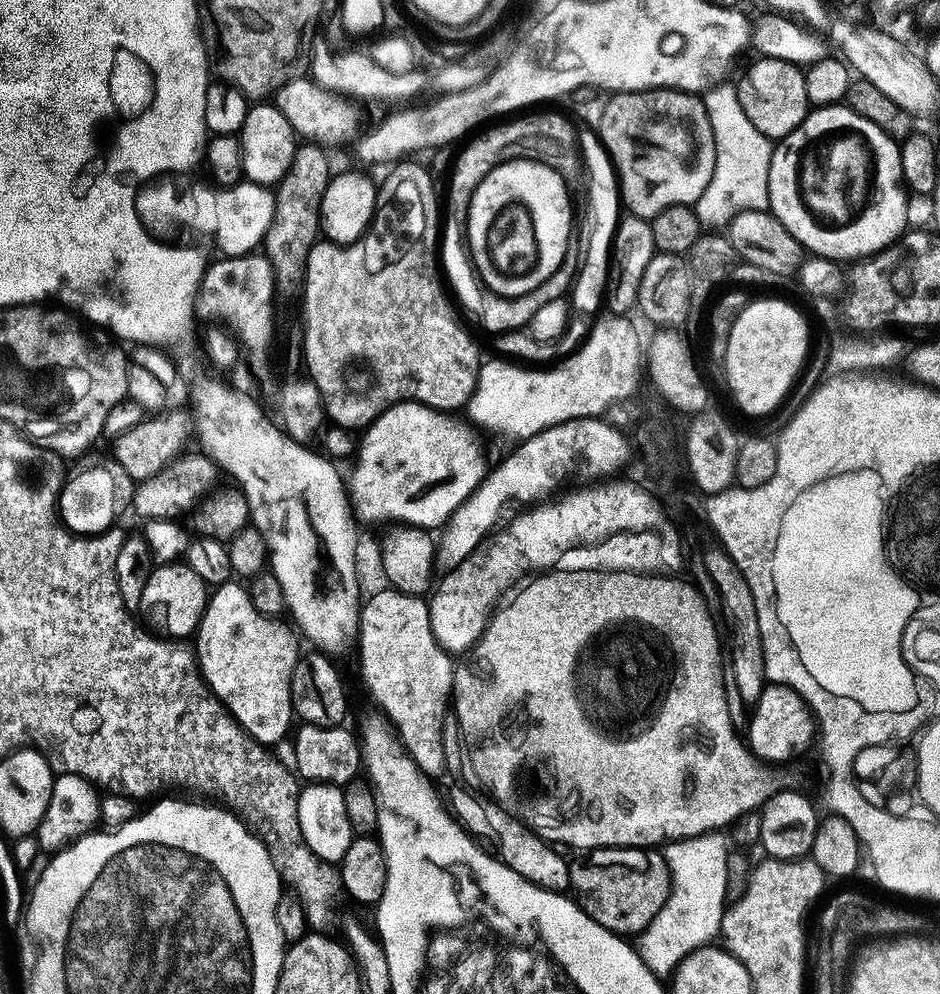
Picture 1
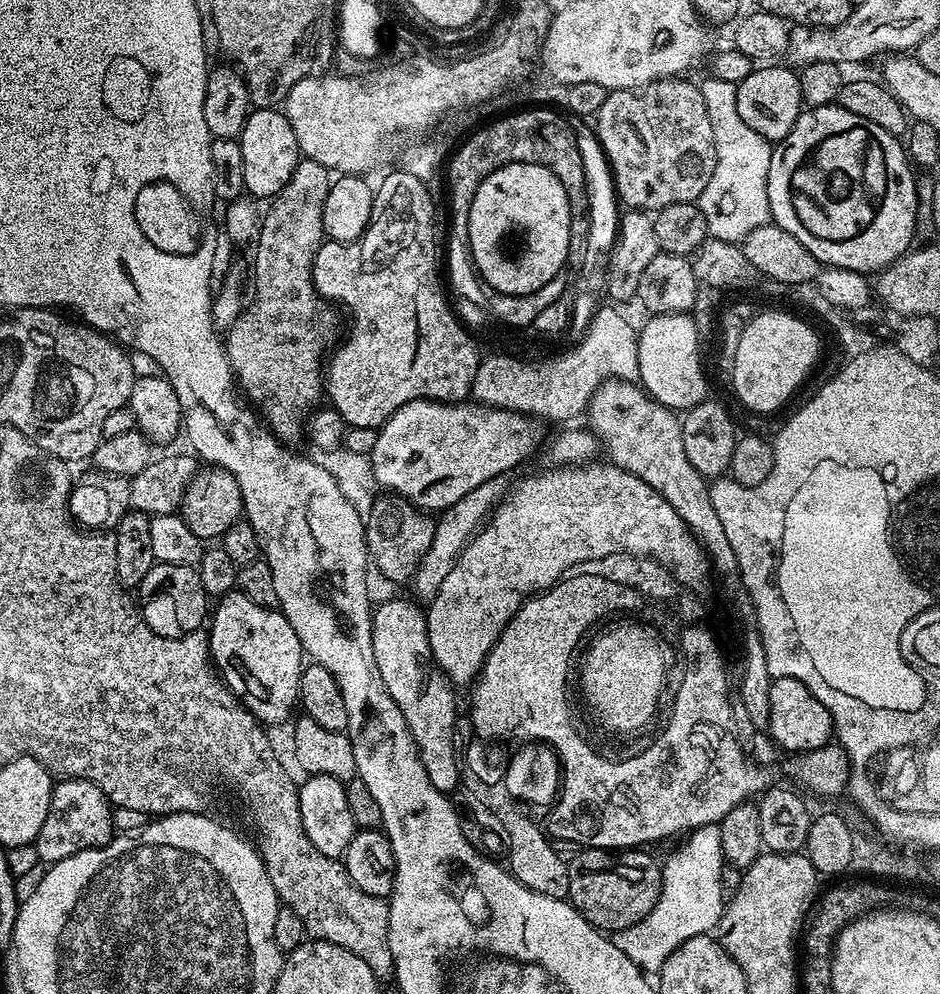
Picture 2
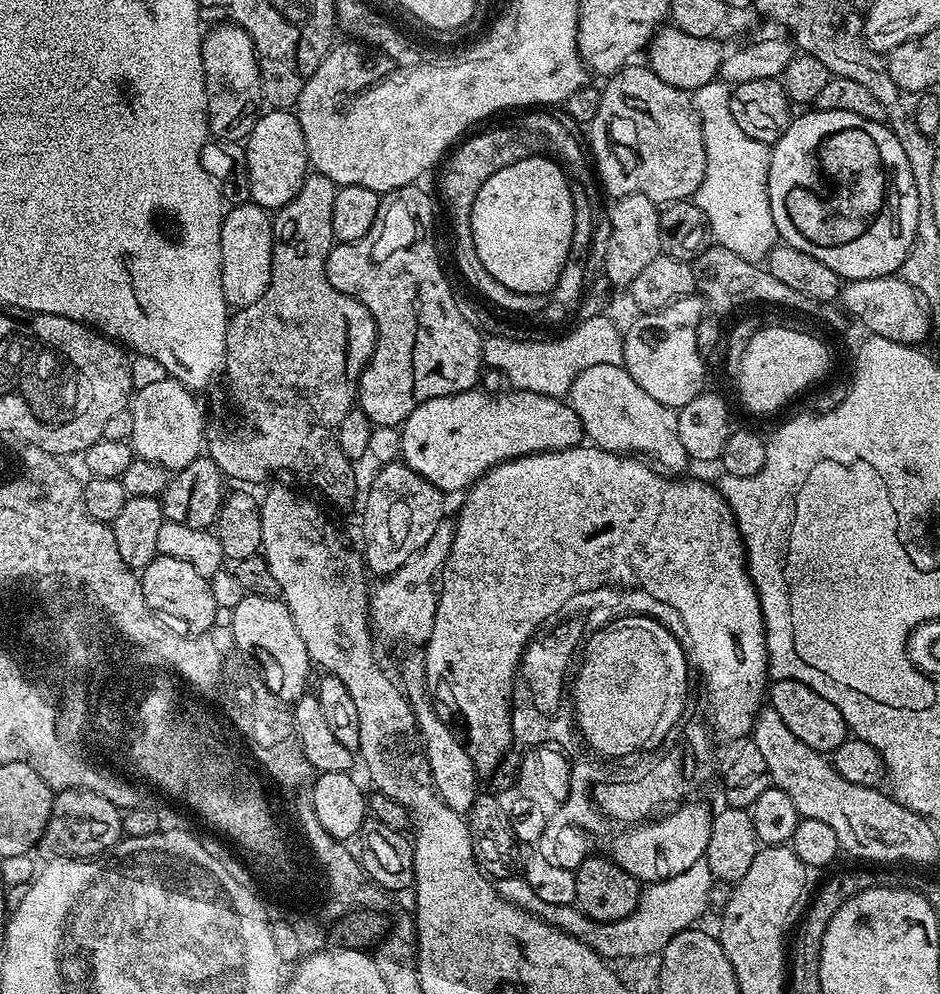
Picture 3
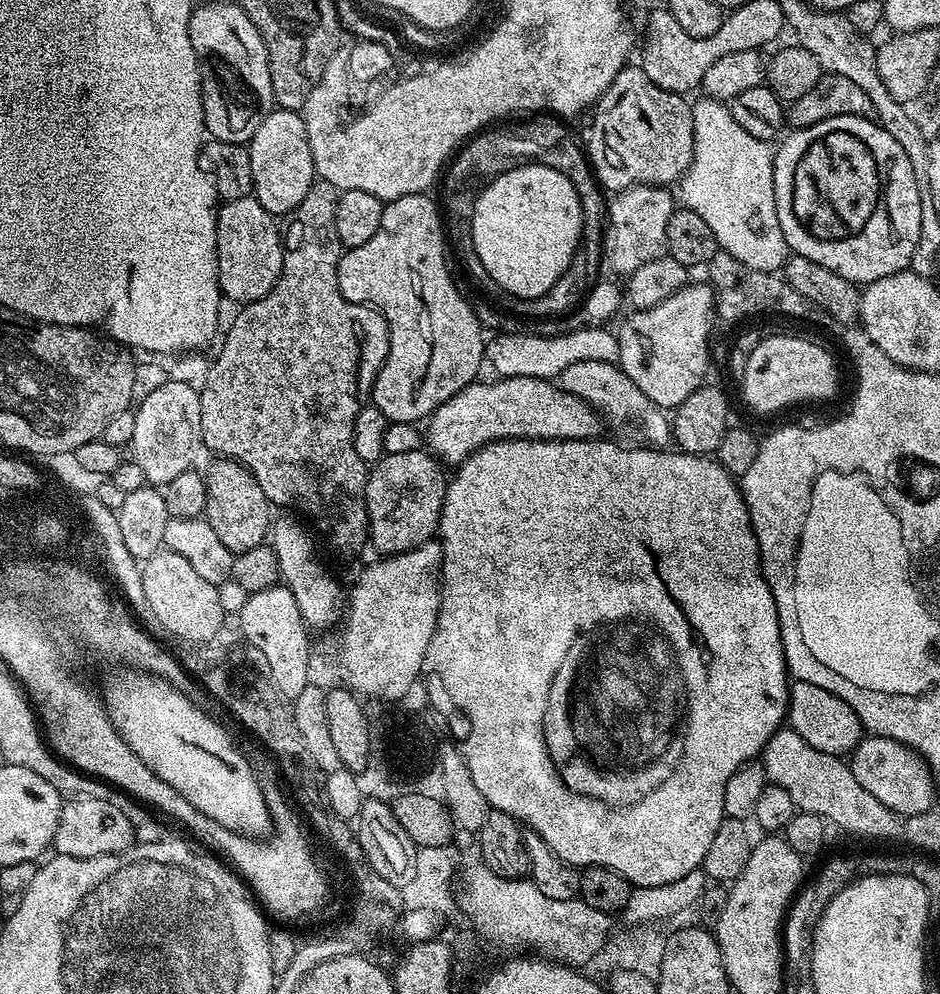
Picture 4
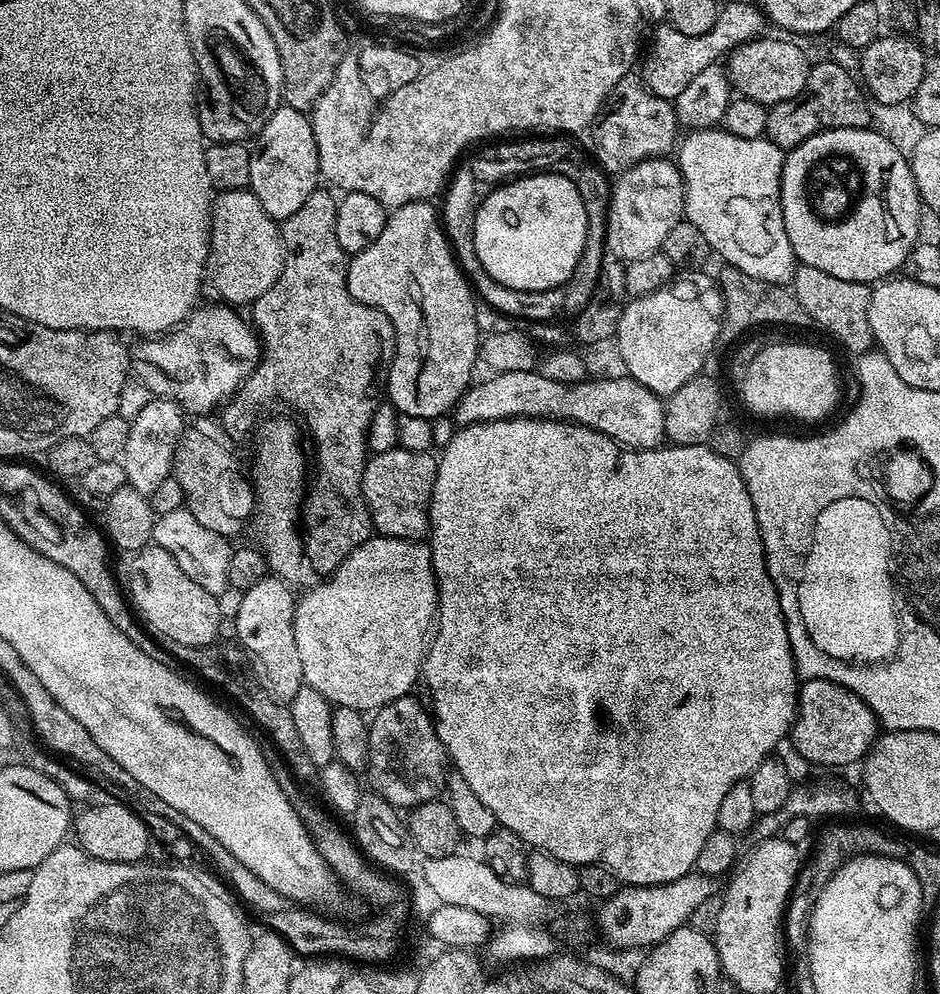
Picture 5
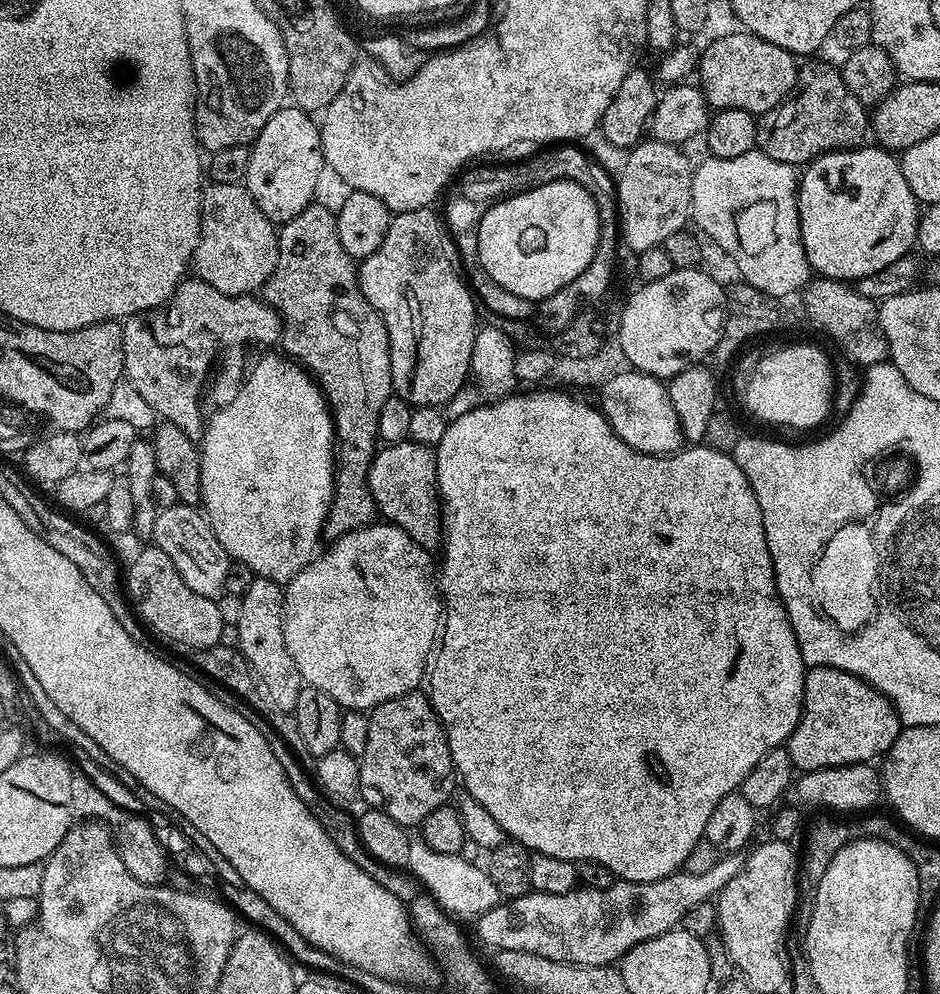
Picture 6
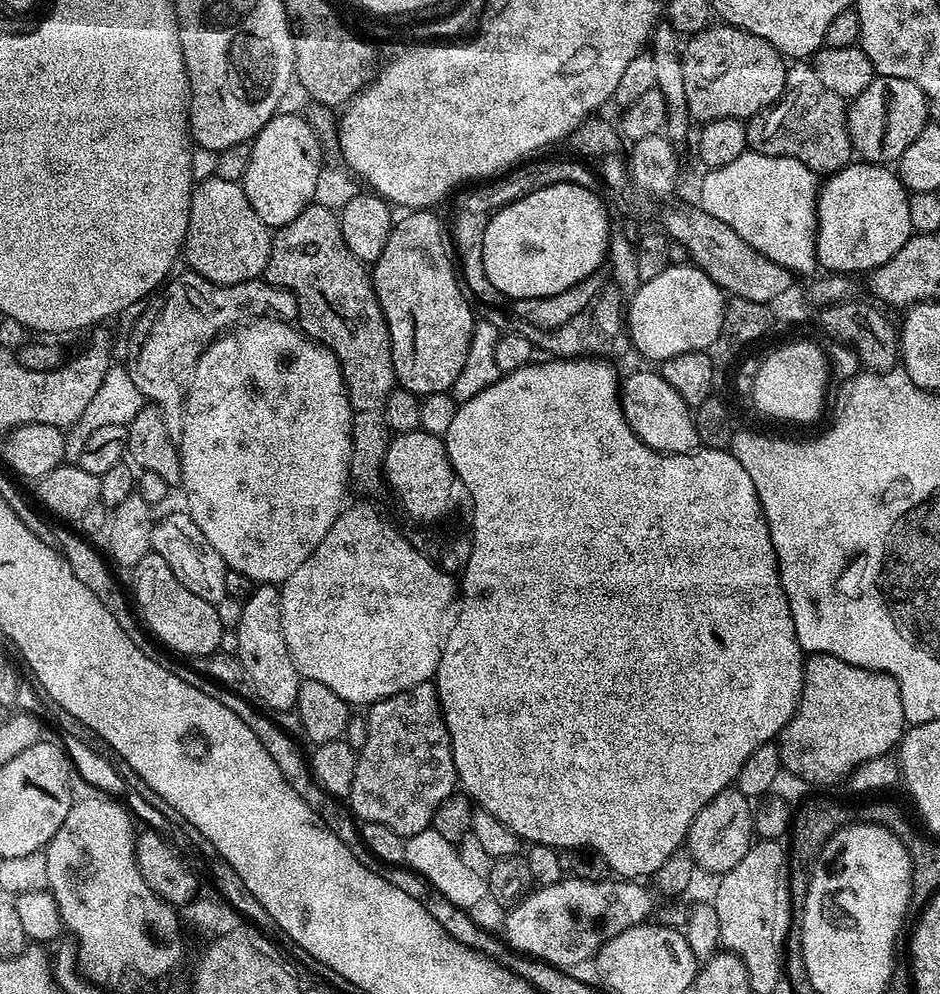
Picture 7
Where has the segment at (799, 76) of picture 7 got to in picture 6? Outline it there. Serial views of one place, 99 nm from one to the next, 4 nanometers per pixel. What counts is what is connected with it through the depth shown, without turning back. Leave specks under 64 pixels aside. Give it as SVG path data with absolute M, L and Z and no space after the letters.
M808 64L796 74L796 87L791 96L782 101L777 108L763 113L756 122L756 148L767 153L778 162L793 166L807 166L816 156L824 152L834 152L846 148L859 148L870 136L870 112L860 99L855 96L840 77L840 68L831 68L828 64Z

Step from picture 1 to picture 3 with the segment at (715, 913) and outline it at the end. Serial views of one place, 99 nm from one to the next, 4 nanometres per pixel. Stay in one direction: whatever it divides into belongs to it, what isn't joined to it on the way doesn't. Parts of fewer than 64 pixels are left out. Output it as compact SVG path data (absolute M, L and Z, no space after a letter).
M707 859L694 862L690 870L682 870L682 874L674 874L674 878L666 878L657 884L649 884L641 891L638 906L626 918L618 922L598 922L582 914L579 908L568 912L568 933L578 938L590 950L594 950L605 961L630 960L659 953L674 934L684 932L693 927L708 911L708 899L714 889L714 877Z

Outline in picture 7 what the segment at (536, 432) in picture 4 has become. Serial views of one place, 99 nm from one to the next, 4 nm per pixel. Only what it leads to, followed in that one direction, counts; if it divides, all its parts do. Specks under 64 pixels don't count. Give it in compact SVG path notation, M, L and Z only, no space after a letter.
M659 371L636 372L623 377L620 408L632 433L655 452L665 456L686 456L701 447L693 411Z

